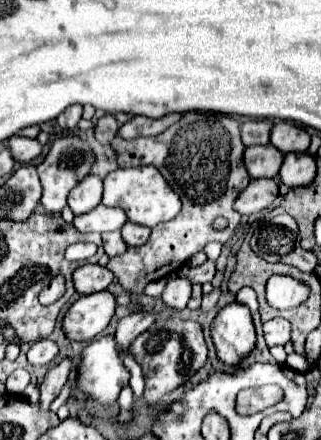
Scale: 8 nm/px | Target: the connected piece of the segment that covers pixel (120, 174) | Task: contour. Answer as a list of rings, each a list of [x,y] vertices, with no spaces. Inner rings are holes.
[[[155,166],[117,168],[115,172],[109,172],[105,176],[103,186],[105,186],[103,204],[123,208],[127,212],[127,218],[141,226],[153,228],[161,222],[175,218],[181,212],[181,198],[175,194],[171,184],[161,176],[161,172]]]

